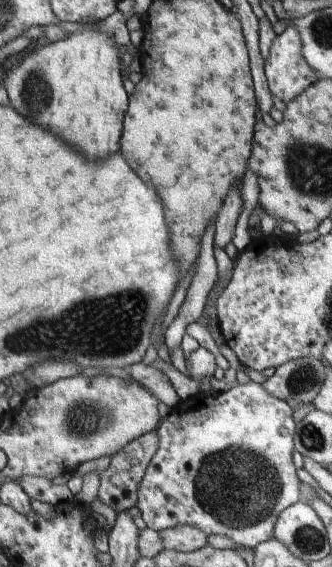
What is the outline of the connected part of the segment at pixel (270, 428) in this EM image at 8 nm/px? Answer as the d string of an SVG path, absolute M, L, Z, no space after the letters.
M250 379L247 383L236 385L230 391L218 392L218 395L201 394L182 400L171 408L170 414L164 418L164 423L160 423L157 428L159 433L159 446L153 458L146 468L143 480L137 489L137 513L142 517L146 528L161 532L168 528L180 525L190 525L206 531L206 535L224 535L232 539L238 546L244 548L256 548L260 543L273 538L276 521L280 515L288 508L292 507L300 499L300 481L296 477L296 467L293 462L292 451L294 451L294 415L293 409L286 401L280 401L278 397L272 395L270 391L260 383Z

